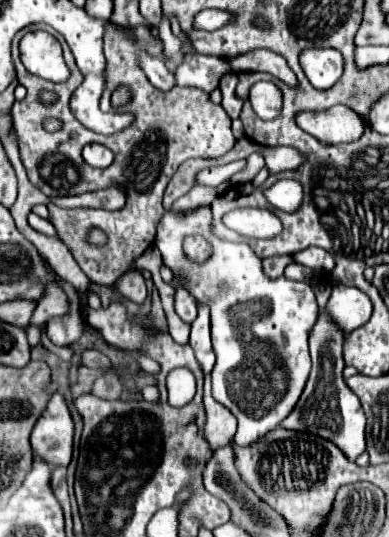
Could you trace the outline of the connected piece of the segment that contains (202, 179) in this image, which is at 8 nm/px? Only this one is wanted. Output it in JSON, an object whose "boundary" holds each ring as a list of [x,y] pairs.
{"boundary":[[[239,160],[226,164],[226,168],[208,168],[202,170],[198,174],[198,184],[206,184],[206,186],[218,186],[226,180],[230,180],[236,172],[242,172],[246,168],[246,160]]]}

